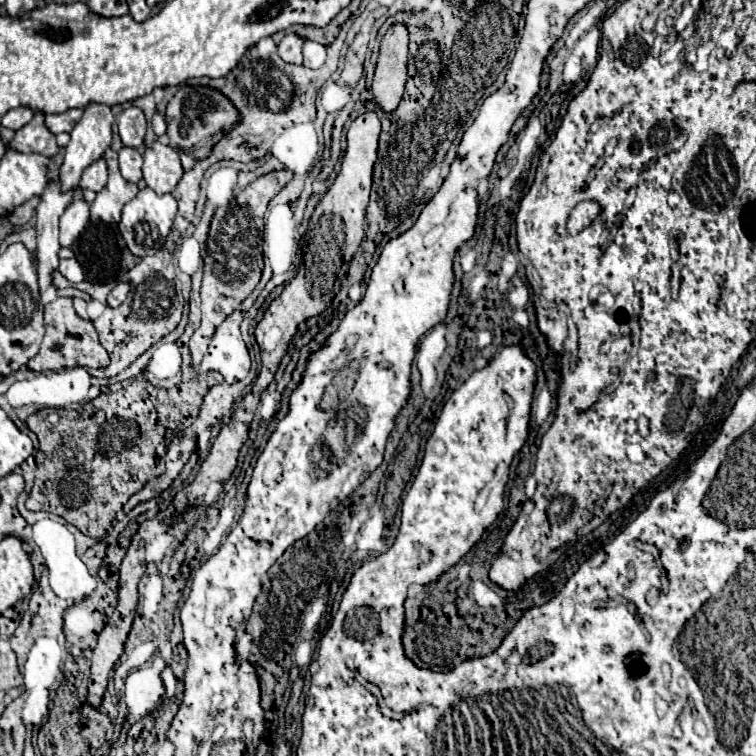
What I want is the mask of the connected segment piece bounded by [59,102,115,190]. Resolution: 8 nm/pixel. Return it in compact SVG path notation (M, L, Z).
M87 104L83 110L83 118L77 122L77 126L71 132L71 142L65 148L65 158L59 170L59 180L61 180L61 188L63 190L71 190L77 188L79 184L79 176L83 172L83 168L87 168L91 162L95 162L97 158L103 156L103 152L109 148L111 144L111 126L113 126L113 112L109 106L105 104Z

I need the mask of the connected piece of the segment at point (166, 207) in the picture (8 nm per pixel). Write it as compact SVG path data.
M151 188L139 190L139 194L123 206L123 214L121 214L121 222L119 222L119 232L121 232L127 248L135 256L155 254L163 246L163 242L171 230L175 212L177 212L177 202L171 194L157 196Z

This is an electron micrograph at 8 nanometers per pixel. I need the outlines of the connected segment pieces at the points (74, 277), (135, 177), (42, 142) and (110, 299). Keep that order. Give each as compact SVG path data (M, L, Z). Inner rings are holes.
M75 258L65 260L65 266L59 266L59 272L69 280L69 282L81 282L83 280L83 270Z
M123 146L119 150L119 168L125 180L129 182L139 182L141 180L141 166L143 166L143 156L137 148Z
M35 114L29 124L25 124L21 130L17 130L13 142L9 142L7 146L15 148L19 152L37 152L47 158L53 158L59 152L55 134L47 132L47 128L43 124L43 114Z
M127 282L117 284L117 286L109 292L109 296L107 296L107 306L117 308L117 306L127 298L127 292L129 292L129 284L127 284Z

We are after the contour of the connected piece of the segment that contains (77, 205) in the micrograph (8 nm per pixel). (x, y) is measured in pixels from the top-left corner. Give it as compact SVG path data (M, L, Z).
M73 200L61 216L61 246L71 246L73 240L85 230L89 222L89 204Z

